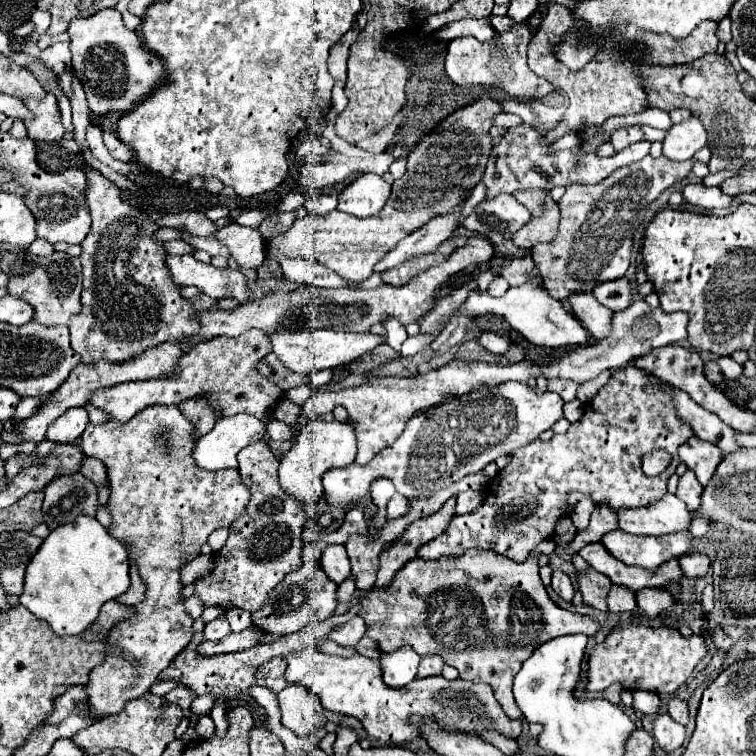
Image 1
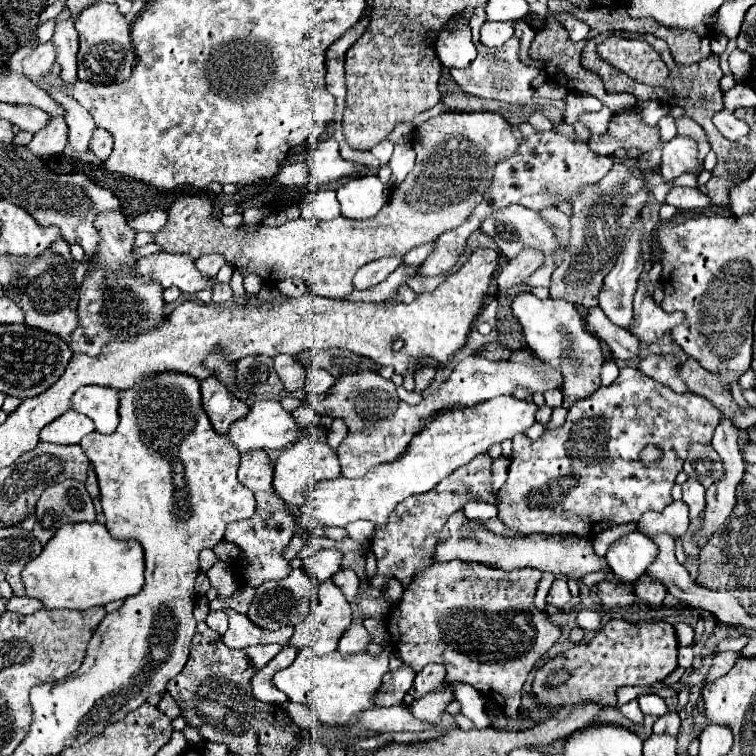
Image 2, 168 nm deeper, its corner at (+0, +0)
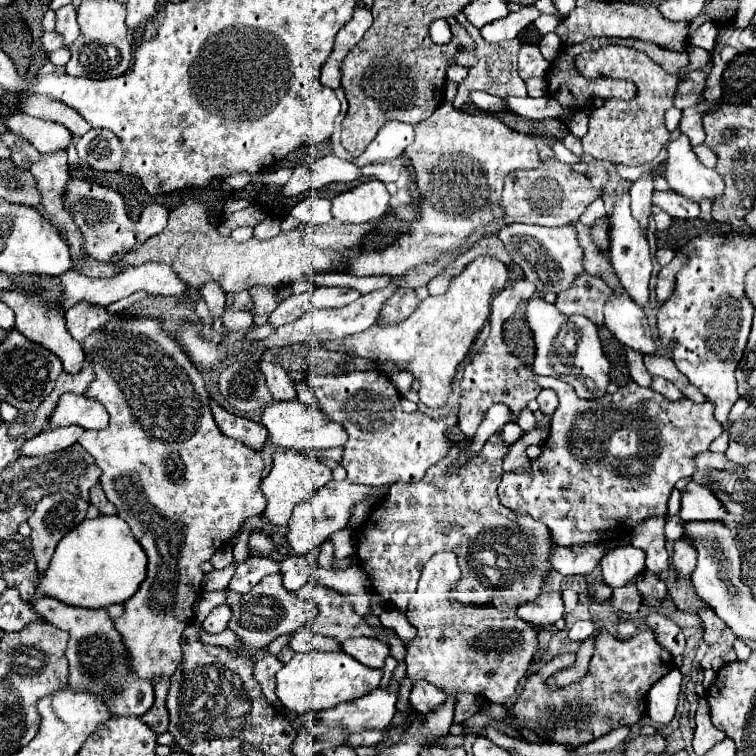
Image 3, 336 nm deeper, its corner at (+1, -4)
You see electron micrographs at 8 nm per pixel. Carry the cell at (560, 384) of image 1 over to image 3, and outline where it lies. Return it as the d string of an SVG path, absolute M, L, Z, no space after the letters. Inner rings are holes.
M541 390L537 396L537 402L543 414L553 414L557 408L557 394L553 390Z

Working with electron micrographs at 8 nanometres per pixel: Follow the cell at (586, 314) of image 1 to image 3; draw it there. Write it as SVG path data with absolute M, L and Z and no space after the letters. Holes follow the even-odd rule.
M623 346L623 352L625 352L625 358L627 358L631 378L641 386L649 386L651 384L651 374L647 372L647 368L643 364L643 354L629 348L629 346Z

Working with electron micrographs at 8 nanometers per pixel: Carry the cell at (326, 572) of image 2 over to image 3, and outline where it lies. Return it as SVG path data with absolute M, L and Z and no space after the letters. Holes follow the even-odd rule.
M291 554L281 562L281 574L283 574L283 586L287 590L297 592L307 580L309 576L315 572L317 562L309 562L307 556L297 556Z

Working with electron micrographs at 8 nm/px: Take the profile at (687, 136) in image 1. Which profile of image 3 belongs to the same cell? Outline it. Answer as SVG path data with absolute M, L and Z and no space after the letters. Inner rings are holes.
M679 136L667 146L667 160L663 178L669 182L669 188L681 192L683 196L701 202L701 198L719 198L723 194L723 178L717 170L703 166L687 136Z

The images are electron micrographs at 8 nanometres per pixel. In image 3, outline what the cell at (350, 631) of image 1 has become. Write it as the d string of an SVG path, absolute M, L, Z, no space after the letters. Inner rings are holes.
M365 636L345 640L341 644L341 650L369 668L383 668L383 660L389 656L389 646L383 640Z

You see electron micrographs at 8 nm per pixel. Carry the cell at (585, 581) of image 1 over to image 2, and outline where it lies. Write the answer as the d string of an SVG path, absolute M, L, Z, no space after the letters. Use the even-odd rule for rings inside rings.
M602 582L598 584L598 596L602 600L604 608L616 608L616 606L632 606L636 600L636 594L630 584L618 584L618 582Z

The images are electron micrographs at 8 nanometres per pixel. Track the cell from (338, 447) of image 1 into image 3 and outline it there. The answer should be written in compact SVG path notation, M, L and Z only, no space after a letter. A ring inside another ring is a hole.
M285 450L285 452L275 454L273 468L267 474L267 478L263 478L263 482L261 482L261 490L267 498L267 508L263 512L265 520L269 520L275 526L285 526L291 518L293 506L297 502L309 500L317 488L321 488L323 484L327 484L331 480L333 480L333 472L325 464L321 464L319 460L309 458L305 452Z

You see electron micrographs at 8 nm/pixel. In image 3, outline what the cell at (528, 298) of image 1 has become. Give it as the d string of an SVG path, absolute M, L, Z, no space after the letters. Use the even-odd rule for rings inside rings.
M533 296L525 302L525 320L527 320L527 326L531 328L533 336L535 336L535 362L533 362L533 370L541 376L553 376L553 378L561 378L565 380L567 384L571 384L577 392L579 398L601 398L607 390L607 384L609 384L609 360L607 356L603 354L603 348L601 348L601 340L599 340L599 332L597 332L597 326L587 320L585 316L565 316L563 312L557 312L557 306L551 304L551 302L545 302L541 296Z

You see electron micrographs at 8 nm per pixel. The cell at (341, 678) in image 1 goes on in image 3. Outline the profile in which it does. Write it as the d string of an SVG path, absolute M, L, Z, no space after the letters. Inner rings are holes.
M305 652L295 654L279 672L277 672L277 698L281 704L295 714L305 712L321 712L335 708L341 702L357 700L379 686L383 678L383 670L365 668L357 664L345 652Z

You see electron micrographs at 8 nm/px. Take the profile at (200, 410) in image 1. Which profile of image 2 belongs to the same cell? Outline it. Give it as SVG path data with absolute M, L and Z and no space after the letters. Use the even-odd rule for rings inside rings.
M214 376L202 380L202 402L218 434L228 434L230 424L242 420L246 412L250 412L250 408L242 400L234 398L226 390L226 386L218 382Z

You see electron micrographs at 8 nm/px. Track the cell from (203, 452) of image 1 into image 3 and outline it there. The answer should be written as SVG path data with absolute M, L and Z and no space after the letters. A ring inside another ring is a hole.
M273 402L263 408L261 424L267 428L267 442L287 448L287 450L307 450L307 448L333 448L347 442L347 432L341 424L329 420L319 408L309 408L293 402Z

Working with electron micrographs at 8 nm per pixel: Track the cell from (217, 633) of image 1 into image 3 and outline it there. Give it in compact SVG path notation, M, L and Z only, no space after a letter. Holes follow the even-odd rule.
M217 606L209 612L209 616L203 620L203 630L209 634L219 634L227 628L231 616L231 608L227 606Z

